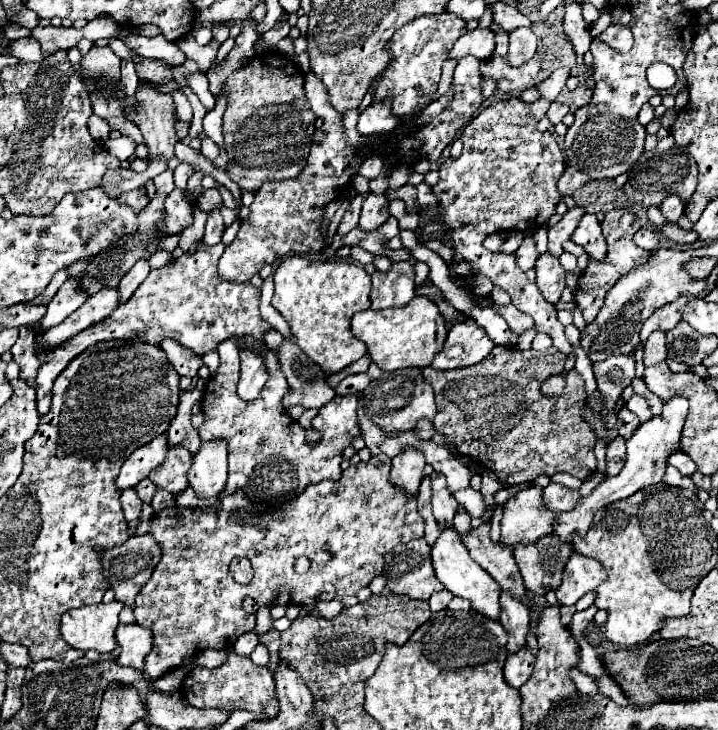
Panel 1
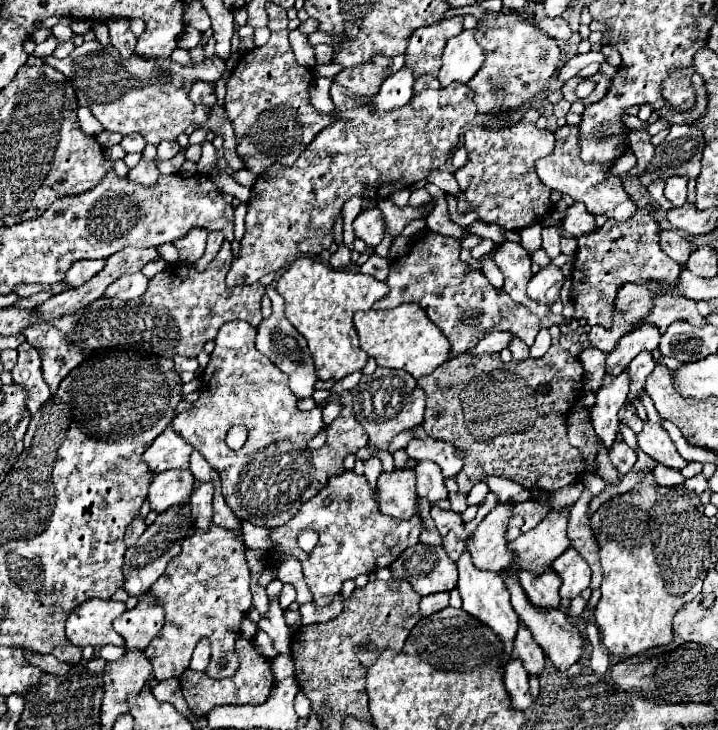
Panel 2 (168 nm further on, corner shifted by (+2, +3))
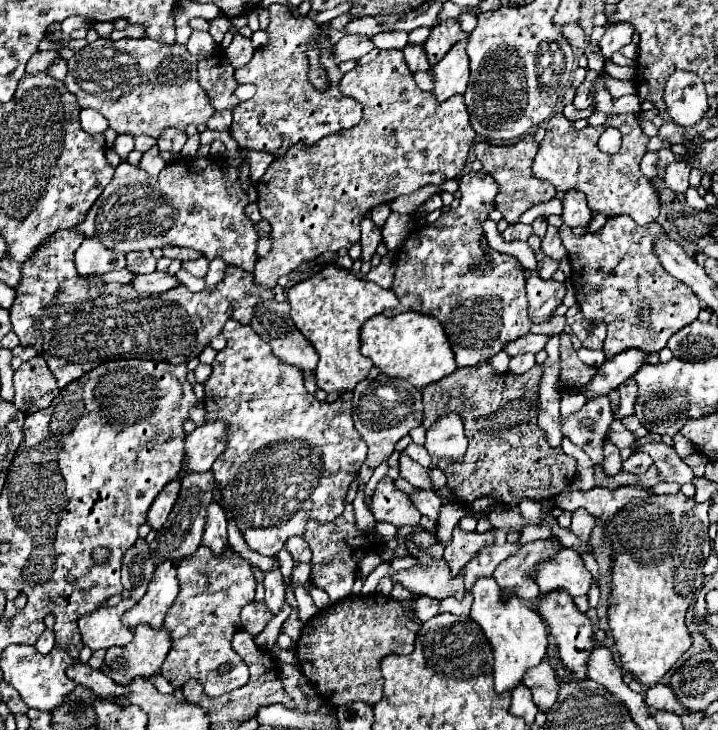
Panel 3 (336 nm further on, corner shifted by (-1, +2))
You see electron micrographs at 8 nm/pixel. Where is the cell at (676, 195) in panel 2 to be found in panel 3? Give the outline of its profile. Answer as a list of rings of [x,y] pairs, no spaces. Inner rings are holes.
[[[674,161],[672,165],[666,167],[664,181],[676,195],[684,195],[686,189],[690,187],[688,175],[690,175],[690,165],[684,163],[684,161]]]

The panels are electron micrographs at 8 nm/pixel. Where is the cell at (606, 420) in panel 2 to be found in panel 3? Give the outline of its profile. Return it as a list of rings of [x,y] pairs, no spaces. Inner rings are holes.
[[[610,441],[604,443],[604,461],[600,463],[602,471],[606,477],[614,477],[622,469],[622,459],[620,459],[620,449],[614,447]]]

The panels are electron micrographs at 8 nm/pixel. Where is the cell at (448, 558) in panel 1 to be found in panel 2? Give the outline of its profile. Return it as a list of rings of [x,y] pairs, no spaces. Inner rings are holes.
[[[463,552],[459,556],[457,564],[457,572],[459,572],[459,580],[457,580],[457,590],[461,594],[463,600],[463,610],[475,618],[479,618],[483,624],[487,624],[501,640],[505,646],[505,656],[503,656],[503,664],[509,660],[511,648],[513,648],[513,640],[515,640],[515,632],[519,626],[519,616],[515,614],[511,602],[509,602],[509,592],[501,580],[501,576],[497,572],[489,572],[489,570],[479,570],[473,566],[469,552]]]

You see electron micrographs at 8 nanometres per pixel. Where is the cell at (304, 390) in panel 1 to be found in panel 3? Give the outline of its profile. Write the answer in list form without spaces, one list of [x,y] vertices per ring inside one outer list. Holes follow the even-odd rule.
[[[268,299],[254,309],[250,321],[252,329],[272,345],[274,355],[284,363],[296,365],[302,371],[312,371],[318,363],[318,353],[310,341],[296,329],[290,319],[290,303],[278,303]]]

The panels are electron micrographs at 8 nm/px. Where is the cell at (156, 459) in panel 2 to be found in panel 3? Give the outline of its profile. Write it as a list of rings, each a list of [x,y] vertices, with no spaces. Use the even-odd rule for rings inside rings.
[[[212,421],[202,427],[196,427],[194,433],[188,433],[184,441],[186,461],[180,477],[186,475],[188,471],[210,471],[216,457],[224,453],[226,441],[228,441],[228,425],[224,425],[224,421]]]

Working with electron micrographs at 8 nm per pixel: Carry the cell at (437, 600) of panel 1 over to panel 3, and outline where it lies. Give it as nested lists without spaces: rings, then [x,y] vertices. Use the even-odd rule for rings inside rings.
[[[416,597],[414,615],[416,615],[420,621],[432,619],[434,615],[438,615],[438,611],[440,611],[440,601],[436,601],[436,599],[432,599],[432,597]]]

